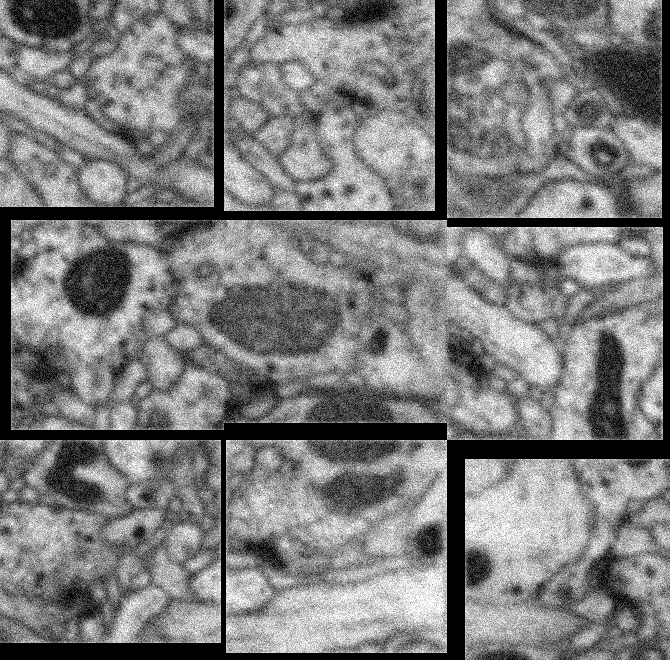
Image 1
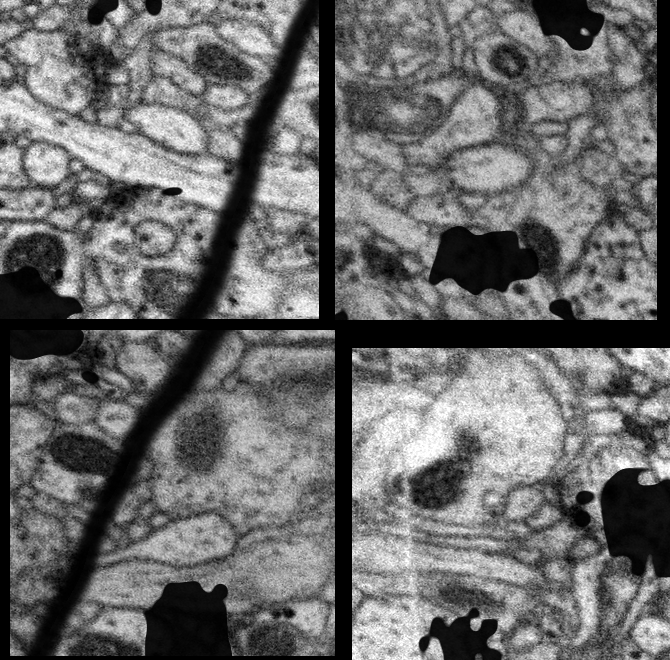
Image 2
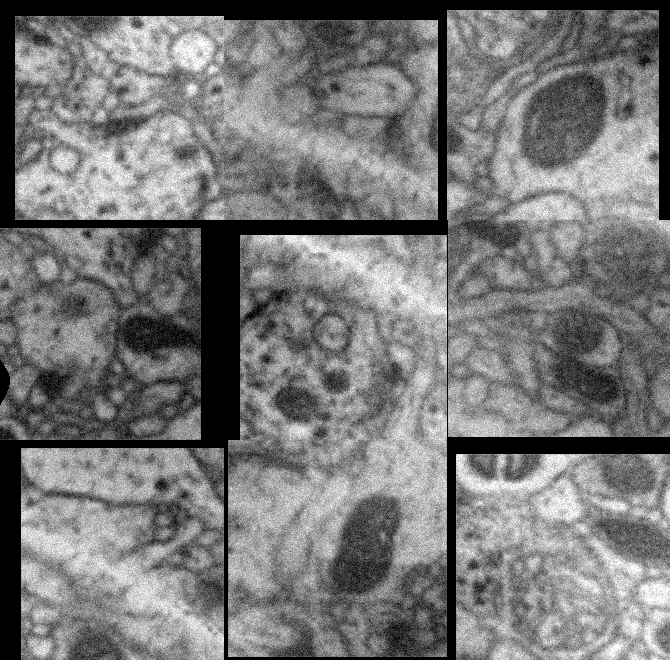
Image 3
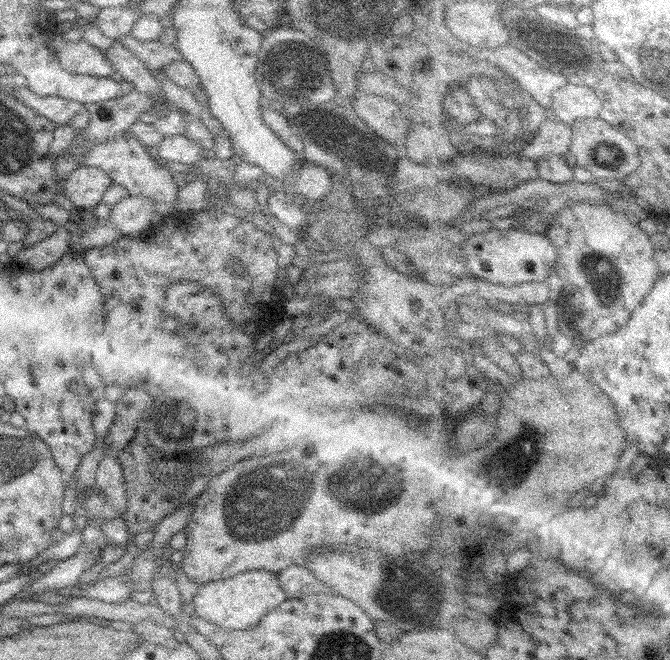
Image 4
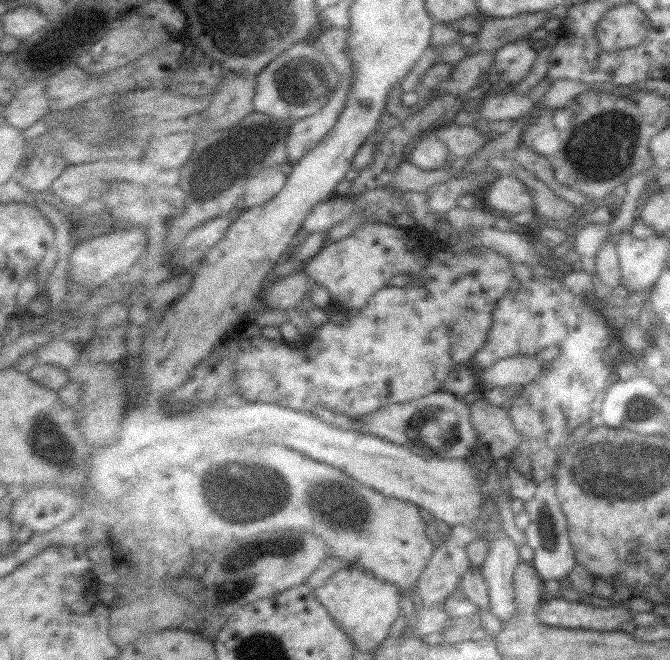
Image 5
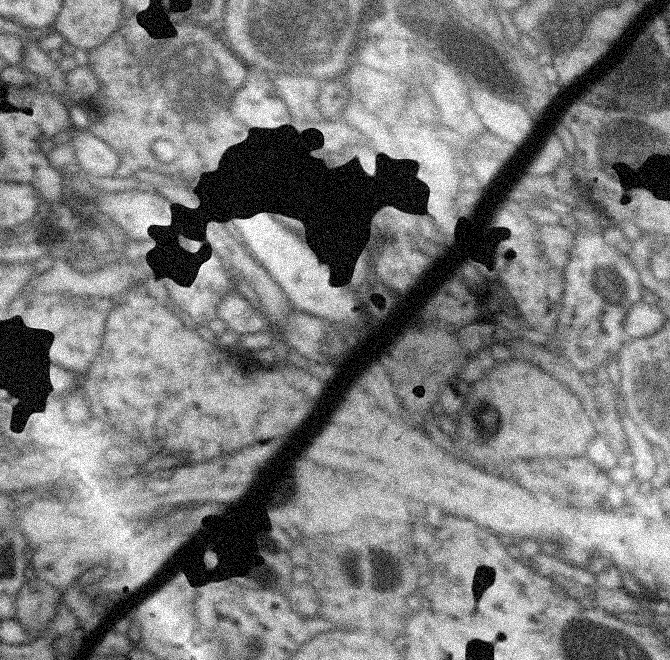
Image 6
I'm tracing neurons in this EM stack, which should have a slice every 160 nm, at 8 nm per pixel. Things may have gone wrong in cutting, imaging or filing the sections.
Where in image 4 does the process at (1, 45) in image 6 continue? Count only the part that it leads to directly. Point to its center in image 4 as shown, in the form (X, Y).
(78, 57)

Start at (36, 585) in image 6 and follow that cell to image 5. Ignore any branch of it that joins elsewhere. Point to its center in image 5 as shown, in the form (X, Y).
(560, 659)

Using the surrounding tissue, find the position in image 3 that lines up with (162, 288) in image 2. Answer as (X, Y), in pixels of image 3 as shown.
(297, 396)

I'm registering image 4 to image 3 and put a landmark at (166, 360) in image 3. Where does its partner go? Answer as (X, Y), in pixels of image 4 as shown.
(105, 513)

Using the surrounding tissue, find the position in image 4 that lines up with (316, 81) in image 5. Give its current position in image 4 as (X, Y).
(277, 71)

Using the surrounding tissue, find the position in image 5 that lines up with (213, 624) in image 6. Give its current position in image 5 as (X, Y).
(300, 630)

